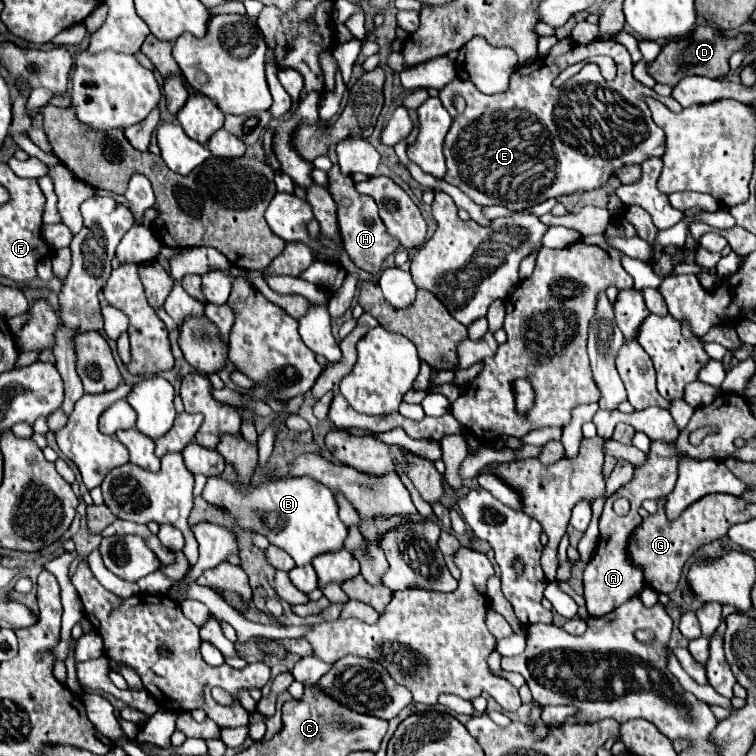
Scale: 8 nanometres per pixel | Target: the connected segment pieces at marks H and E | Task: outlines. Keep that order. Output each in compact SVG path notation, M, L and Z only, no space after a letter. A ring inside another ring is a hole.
M334 166L328 172L328 180L330 180L328 190L330 190L332 198L338 204L338 224L340 224L340 234L344 236L344 250L348 252L348 256L352 258L352 262L356 266L360 266L366 272L376 274L382 268L382 260L388 254L396 252L396 248L398 248L396 240L392 240L388 236L388 232L386 232L386 228L384 228L384 224L378 216L376 202L370 196L356 192L354 182L350 180L350 176L340 174L340 170Z
M594 40L590 44L574 44L562 56L548 55L520 66L510 76L510 88L502 94L486 96L474 84L470 88L470 84L454 80L446 92L458 90L466 100L466 110L458 114L446 102L454 122L444 142L444 180L458 186L480 206L498 204L508 210L526 210L548 198L602 188L618 168L662 156L664 132L654 124L642 96L650 94L668 108L682 106L672 96L658 96L652 88L640 84L632 76L632 68L632 58L622 44ZM596 54L612 56L618 64L620 70L612 82L602 76L574 76L560 88L552 86L552 80L564 68Z

